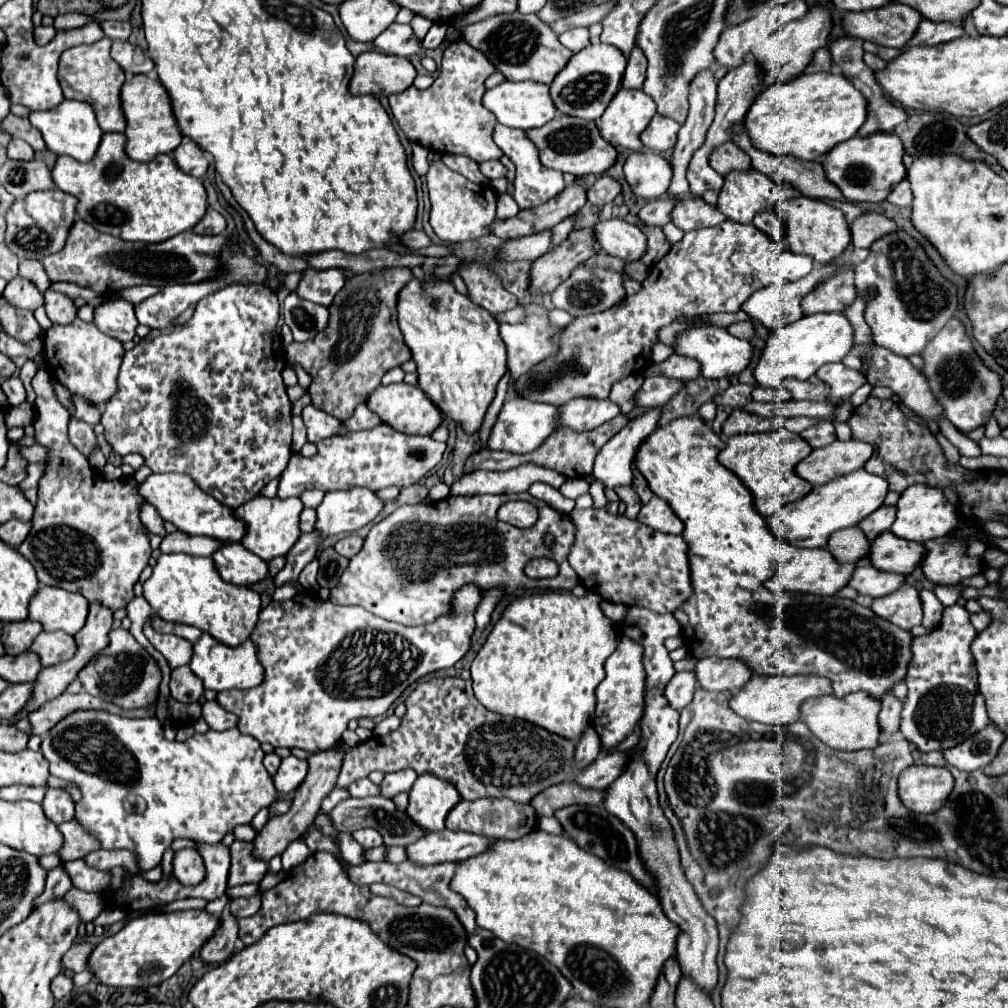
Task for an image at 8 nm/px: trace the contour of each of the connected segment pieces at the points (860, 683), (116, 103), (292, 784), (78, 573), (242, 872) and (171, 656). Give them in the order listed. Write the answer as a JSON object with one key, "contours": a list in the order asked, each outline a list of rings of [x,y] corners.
{"contours":[[[[698,415],[692,417],[680,417],[674,419],[672,423],[656,429],[654,433],[650,433],[650,437],[646,439],[646,443],[640,445],[638,453],[636,453],[636,467],[640,469],[640,473],[646,477],[650,489],[654,491],[654,495],[662,497],[672,511],[680,517],[680,521],[684,523],[684,533],[682,537],[688,543],[688,559],[690,559],[690,573],[692,573],[692,587],[694,587],[694,595],[690,599],[686,599],[686,603],[682,603],[682,607],[674,609],[674,617],[678,619],[678,623],[682,625],[682,639],[686,649],[690,651],[690,655],[694,659],[704,659],[704,657],[724,657],[724,659],[740,659],[744,661],[750,671],[754,671],[756,675],[818,675],[818,677],[826,677],[832,681],[832,695],[834,697],[846,697],[850,693],[856,691],[864,691],[874,699],[882,699],[882,695],[886,695],[888,691],[892,691],[898,683],[906,681],[906,671],[908,665],[912,661],[912,633],[904,631],[900,627],[894,627],[894,623],[882,619],[880,615],[874,615],[874,611],[870,607],[862,607],[852,599],[842,599],[842,597],[820,597],[820,595],[794,595],[790,591],[786,593],[772,593],[766,591],[766,587],[762,587],[762,583],[774,575],[774,567],[782,567],[782,563],[786,563],[786,559],[790,559],[790,555],[794,555],[796,547],[784,541],[778,541],[778,537],[774,533],[770,533],[770,527],[766,523],[766,519],[762,515],[758,515],[758,511],[754,511],[754,501],[752,495],[748,491],[748,487],[736,479],[736,475],[732,471],[726,471],[726,467],[722,467],[722,463],[718,463],[718,451],[720,447],[716,445],[724,445],[722,437],[718,437],[708,423],[704,423]]],[[[104,37],[102,41],[96,41],[92,45],[76,45],[66,49],[60,55],[60,69],[58,69],[58,81],[64,91],[66,99],[76,99],[88,103],[96,119],[102,127],[102,131],[124,131],[126,121],[120,109],[120,87],[124,83],[124,71],[118,67],[118,63],[110,57],[110,45],[112,41]]],[[[294,755],[282,759],[282,765],[278,767],[276,775],[272,777],[276,791],[292,793],[304,781],[306,773],[308,773],[308,763],[306,761],[300,761]]],[[[40,369],[32,379],[32,387],[36,391],[36,441],[50,449],[46,475],[38,483],[38,503],[32,519],[32,529],[26,541],[18,547],[18,551],[34,565],[38,581],[42,585],[62,587],[66,591],[80,593],[88,599],[88,603],[102,603],[110,607],[110,611],[124,609],[128,601],[134,597],[132,587],[136,585],[142,569],[148,565],[152,547],[148,539],[148,529],[140,521],[140,507],[146,503],[142,495],[138,495],[138,483],[134,477],[122,477],[114,481],[106,481],[96,469],[90,467],[88,459],[68,441],[68,411],[56,399],[56,393],[50,383],[50,373]]],[[[234,841],[230,845],[232,853],[232,865],[228,875],[228,885],[244,885],[244,883],[256,883],[268,873],[268,863],[254,859],[254,843],[246,841]]],[[[150,621],[144,623],[144,635],[164,655],[164,659],[168,661],[168,665],[172,669],[190,663],[190,659],[194,655],[194,649],[192,649],[190,641],[170,637],[170,635],[160,635],[160,633],[154,631],[154,627],[150,627]]]]}

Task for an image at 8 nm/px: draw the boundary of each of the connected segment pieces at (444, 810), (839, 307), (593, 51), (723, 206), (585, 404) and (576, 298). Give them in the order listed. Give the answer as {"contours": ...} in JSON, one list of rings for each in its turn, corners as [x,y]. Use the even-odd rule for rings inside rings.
{"contours":[[[[420,775],[410,789],[406,813],[426,831],[444,829],[444,819],[460,803],[458,789],[436,775]]],[[[838,273],[830,281],[822,283],[816,287],[810,295],[804,297],[802,301],[802,311],[804,315],[818,313],[822,309],[834,309],[834,311],[844,311],[856,297],[856,285],[854,285],[854,273]]],[[[590,45],[570,57],[570,63],[558,73],[558,79],[550,83],[550,97],[554,99],[554,105],[558,107],[558,113],[570,115],[570,117],[582,117],[582,119],[598,119],[610,99],[618,93],[622,87],[622,75],[626,69],[626,57],[620,49],[612,45]]],[[[756,169],[730,171],[720,189],[718,209],[736,223],[750,223],[756,213],[766,211],[772,205],[776,207],[784,199],[784,191],[772,177],[766,177]]],[[[578,397],[560,407],[560,427],[572,427],[576,431],[588,431],[598,427],[620,413],[620,407],[610,399]]],[[[576,267],[572,275],[556,289],[552,291],[552,303],[556,309],[564,309],[570,315],[592,315],[608,311],[610,307],[616,307],[626,297],[624,289],[624,275],[618,275],[618,271],[606,271],[606,267],[598,267],[598,271],[590,271],[588,267]]]]}

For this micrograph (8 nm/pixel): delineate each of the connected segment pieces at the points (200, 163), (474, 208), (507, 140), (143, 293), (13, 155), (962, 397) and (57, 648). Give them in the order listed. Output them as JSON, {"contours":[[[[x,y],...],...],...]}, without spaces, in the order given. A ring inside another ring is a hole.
{"contours":[[[[192,141],[186,143],[186,145],[178,145],[172,153],[176,165],[186,171],[188,175],[194,175],[194,177],[202,177],[208,169],[208,161],[204,159],[202,155],[202,149],[198,145],[194,145]]],[[[442,161],[430,165],[426,181],[428,181],[428,197],[432,203],[430,223],[442,241],[458,243],[488,235],[488,227],[496,219],[496,191],[492,187],[468,181],[464,175],[448,169]]],[[[496,125],[494,127],[494,143],[510,157],[510,161],[514,163],[516,167],[516,179],[514,179],[514,201],[518,203],[520,209],[530,209],[530,207],[536,207],[536,205],[542,205],[546,203],[548,199],[556,197],[562,189],[564,189],[564,179],[562,179],[562,173],[560,171],[552,171],[552,169],[546,169],[540,159],[538,159],[538,151],[534,147],[534,143],[530,139],[526,139],[524,131],[522,129],[512,129],[512,127],[506,127],[506,125]]],[[[138,285],[138,287],[130,287],[130,289],[126,289],[126,291],[120,291],[120,299],[124,299],[124,301],[130,301],[130,303],[140,303],[140,301],[144,301],[144,299],[148,299],[150,295],[154,295],[154,293],[158,293],[158,287],[152,287],[152,285]]],[[[12,139],[8,145],[8,157],[14,161],[34,161],[34,149],[20,139]]],[[[950,319],[950,323],[946,323],[932,343],[926,345],[922,357],[926,363],[924,375],[938,401],[944,405],[944,417],[962,433],[986,425],[998,397],[1002,395],[1002,385],[998,375],[986,369],[980,357],[974,353],[964,325],[958,319]]],[[[42,631],[34,643],[28,649],[30,653],[36,653],[40,657],[42,667],[50,667],[56,663],[62,663],[66,659],[70,659],[76,651],[76,643],[74,637],[58,631],[58,633],[46,633]]]]}

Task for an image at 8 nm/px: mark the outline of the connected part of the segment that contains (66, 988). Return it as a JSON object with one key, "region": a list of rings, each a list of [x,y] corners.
{"region":[[[60,973],[54,981],[52,981],[52,993],[56,999],[62,999],[64,995],[68,995],[74,989],[74,983],[70,977],[66,977],[64,973]]]}

